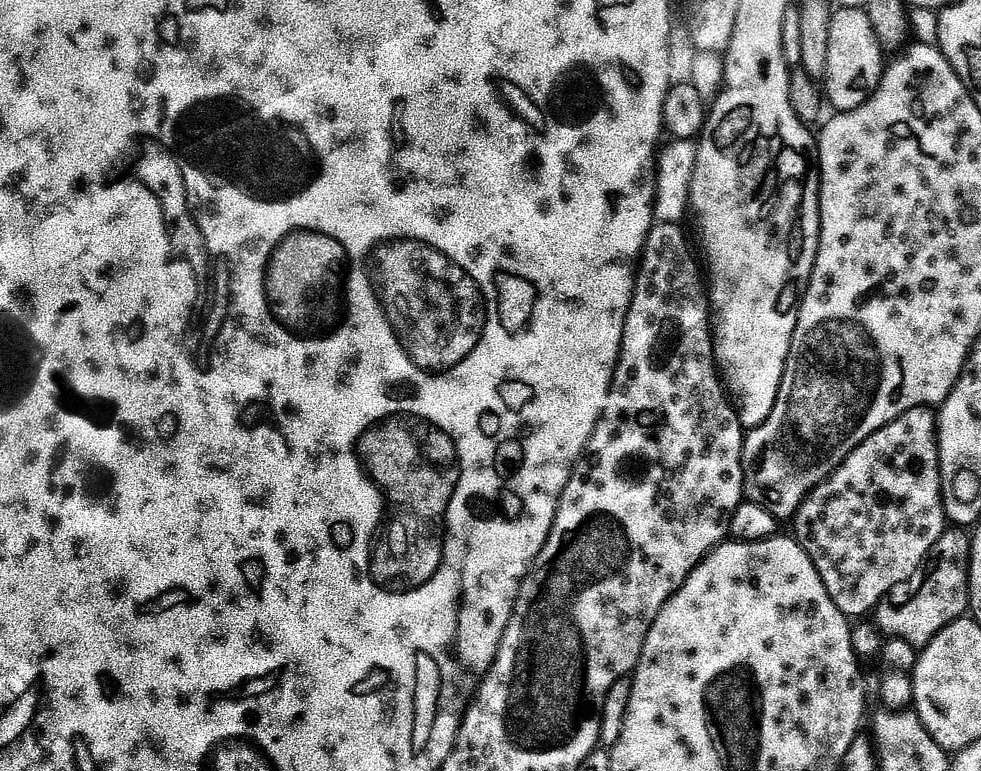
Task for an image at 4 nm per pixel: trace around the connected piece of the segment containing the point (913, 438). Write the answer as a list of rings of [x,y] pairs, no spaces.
[[[912,407],[868,435],[830,479],[805,497],[793,519],[795,539],[810,556],[829,596],[837,602],[852,597],[852,604],[840,604],[841,612],[849,618],[873,611],[890,590],[913,575],[914,578],[931,553],[935,539],[947,529],[941,494],[938,420],[930,409]]]

